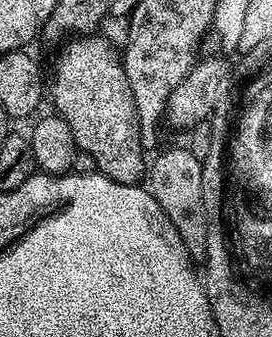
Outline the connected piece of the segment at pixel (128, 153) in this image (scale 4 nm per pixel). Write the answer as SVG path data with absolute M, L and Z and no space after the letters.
M78 37L64 45L66 46L64 52L61 53L60 60L56 63L56 76L54 76L53 79L51 77L50 79L50 99L52 95L53 101L56 102L56 107L54 107L55 114L64 119L66 125L70 125L70 133L74 133L74 141L76 142L77 148L87 156L93 168L95 168L103 178L112 180L113 184L136 185L145 178L146 158L144 159L145 144L140 137L140 118L136 112L136 106L134 105L134 97L132 96L132 90L130 89L130 81L124 72L124 65L121 56L118 54L117 48L115 51L106 40L96 38L97 37Z

